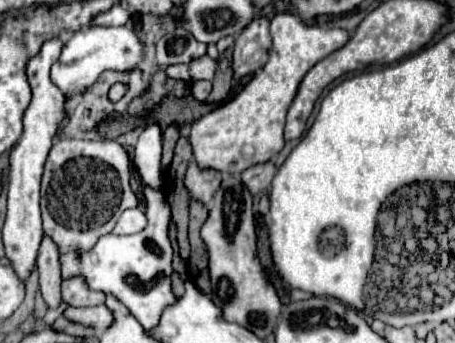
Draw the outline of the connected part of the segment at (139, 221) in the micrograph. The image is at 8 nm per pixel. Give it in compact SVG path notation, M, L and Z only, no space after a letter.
M127 209L123 211L123 215L119 217L113 233L115 235L133 235L139 233L147 227L147 217L141 209Z

